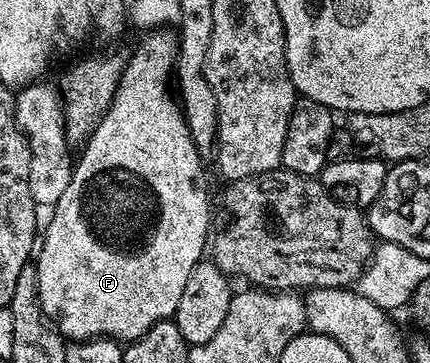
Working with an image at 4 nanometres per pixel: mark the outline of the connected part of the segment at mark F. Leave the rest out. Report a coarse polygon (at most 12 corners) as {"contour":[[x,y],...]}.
{"contour":[[179,40],[125,60],[36,251],[70,341],[139,339],[204,259]]}

